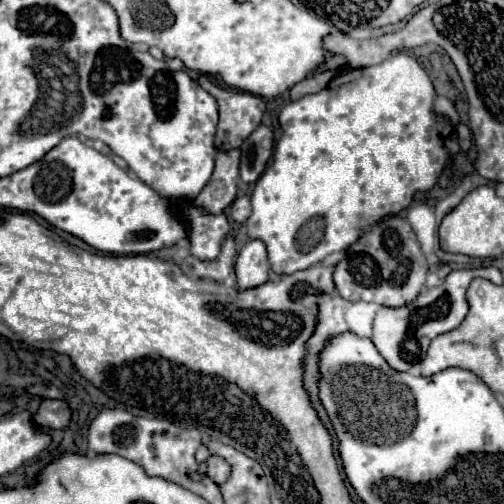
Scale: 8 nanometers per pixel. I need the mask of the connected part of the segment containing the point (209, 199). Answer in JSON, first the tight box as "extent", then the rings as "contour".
{"extent":[194,149,240,213],"contour":[[[240,149],[220,151],[216,155],[214,173],[200,191],[200,195],[194,199],[194,203],[212,213],[222,213],[236,197],[238,165],[240,165]]]}

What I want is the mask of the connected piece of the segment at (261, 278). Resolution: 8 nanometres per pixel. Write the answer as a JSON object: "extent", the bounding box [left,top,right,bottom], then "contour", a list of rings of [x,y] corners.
{"extent":[236,241,268,289],"contour":[[[248,241],[236,259],[236,289],[254,289],[268,281],[268,257],[266,247],[260,241]]]}

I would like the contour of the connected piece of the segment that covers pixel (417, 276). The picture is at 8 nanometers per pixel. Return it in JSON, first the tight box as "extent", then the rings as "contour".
{"extent":[334,217,428,307],"contour":[[[388,217],[376,223],[358,239],[336,265],[334,283],[338,293],[348,301],[372,301],[384,307],[406,307],[424,289],[428,263],[420,251],[418,237],[404,217]]]}

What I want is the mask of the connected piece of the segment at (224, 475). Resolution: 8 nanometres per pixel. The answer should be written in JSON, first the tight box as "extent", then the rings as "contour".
{"extent":[208,457,230,483],"contour":[[[208,457],[208,477],[214,481],[214,483],[224,483],[230,475],[230,465],[220,459],[220,457]]]}

